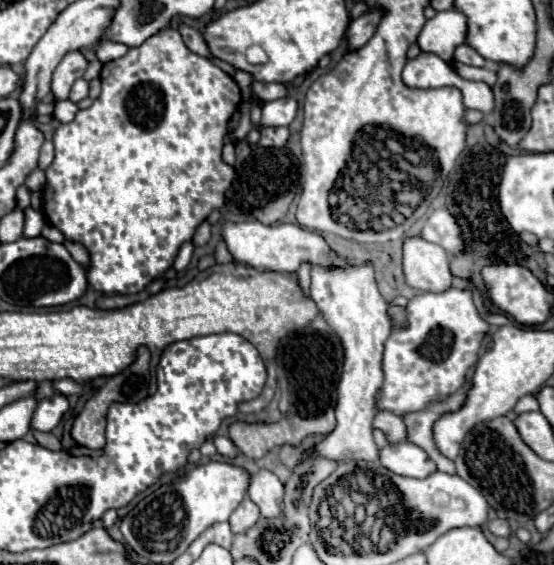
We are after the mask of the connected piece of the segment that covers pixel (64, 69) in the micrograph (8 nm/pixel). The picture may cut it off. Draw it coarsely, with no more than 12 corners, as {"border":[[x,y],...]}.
{"border":[[82,50],[62,58],[52,76],[54,98],[68,98],[88,60]]}

